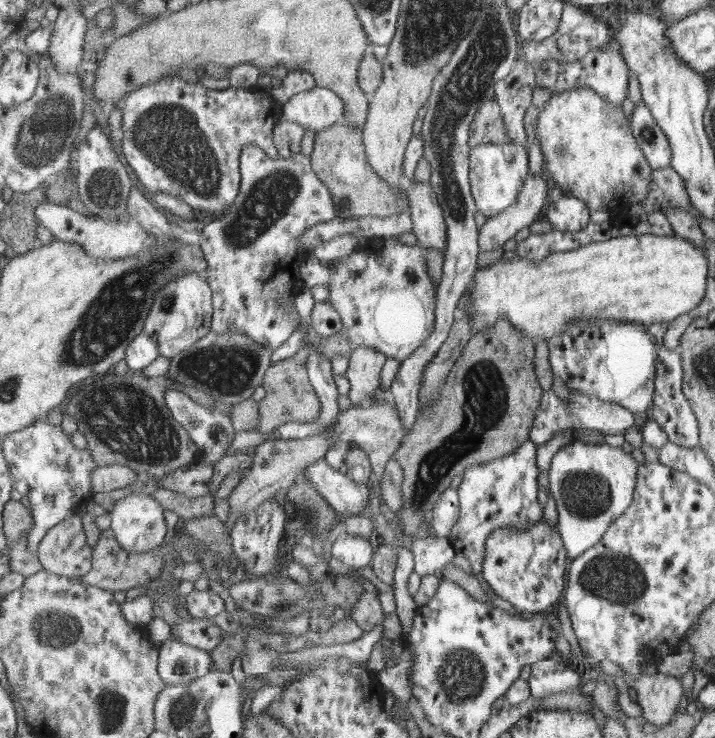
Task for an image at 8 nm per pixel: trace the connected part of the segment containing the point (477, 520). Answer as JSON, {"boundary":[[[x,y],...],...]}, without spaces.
{"boundary":[[[532,441],[524,443],[515,452],[499,457],[486,463],[471,465],[463,474],[458,486],[461,512],[457,524],[453,527],[449,536],[452,545],[457,552],[461,551],[471,561],[475,574],[482,574],[483,563],[486,555],[487,537],[501,527],[517,527],[525,530],[534,522],[543,519],[543,506],[539,502],[539,468],[537,468],[537,445]]]}

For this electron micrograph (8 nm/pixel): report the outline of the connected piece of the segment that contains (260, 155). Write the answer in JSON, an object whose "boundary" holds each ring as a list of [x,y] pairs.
{"boundary":[[[257,145],[243,149],[240,160],[242,188],[238,200],[221,218],[207,224],[200,245],[208,259],[207,277],[214,296],[212,330],[216,333],[237,331],[249,335],[258,343],[275,350],[297,330],[303,318],[297,313],[295,299],[307,283],[303,279],[304,267],[313,254],[300,248],[301,236],[315,224],[339,217],[330,189],[312,168],[312,156],[305,154],[273,159]]]}

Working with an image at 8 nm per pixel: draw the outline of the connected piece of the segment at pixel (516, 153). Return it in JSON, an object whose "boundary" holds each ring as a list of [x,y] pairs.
{"boundary":[[[480,144],[471,150],[469,162],[472,196],[479,212],[489,219],[517,202],[530,176],[529,145],[525,144]]]}

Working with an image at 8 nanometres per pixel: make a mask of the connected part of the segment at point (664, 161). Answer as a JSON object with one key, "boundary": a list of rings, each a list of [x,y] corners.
{"boundary":[[[644,103],[633,109],[632,131],[654,170],[672,167],[673,150],[664,130],[658,125],[651,109]]]}

